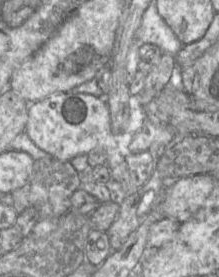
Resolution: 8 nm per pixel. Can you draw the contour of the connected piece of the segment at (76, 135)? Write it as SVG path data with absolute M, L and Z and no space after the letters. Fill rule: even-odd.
M55 93L29 104L27 115L25 133L39 149L53 159L67 162L93 150L102 152L111 178L121 185L123 196L126 196L126 191L129 190L129 170L112 134L104 97L83 93Z

